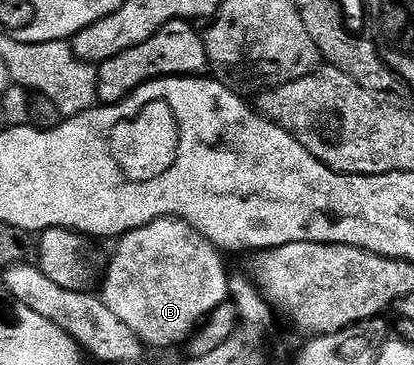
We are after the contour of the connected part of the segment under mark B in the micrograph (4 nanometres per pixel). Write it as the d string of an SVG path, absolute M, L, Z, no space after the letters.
M157 217L146 225L126 233L116 242L116 245L117 254L114 255L113 262L109 265L109 274L105 277L105 293L103 292L103 300L105 306L108 307L118 319L123 319L123 323L127 323L127 327L131 327L133 334L146 346L152 347L152 345L154 345L157 349L169 349L172 345L179 344L180 341L192 335L193 328L195 328L208 313L213 313L221 304L226 304L229 295L228 285L230 276L228 271L225 271L225 261L221 258L224 257L222 250L210 243L199 230L188 225L186 221L182 221L180 217Z

